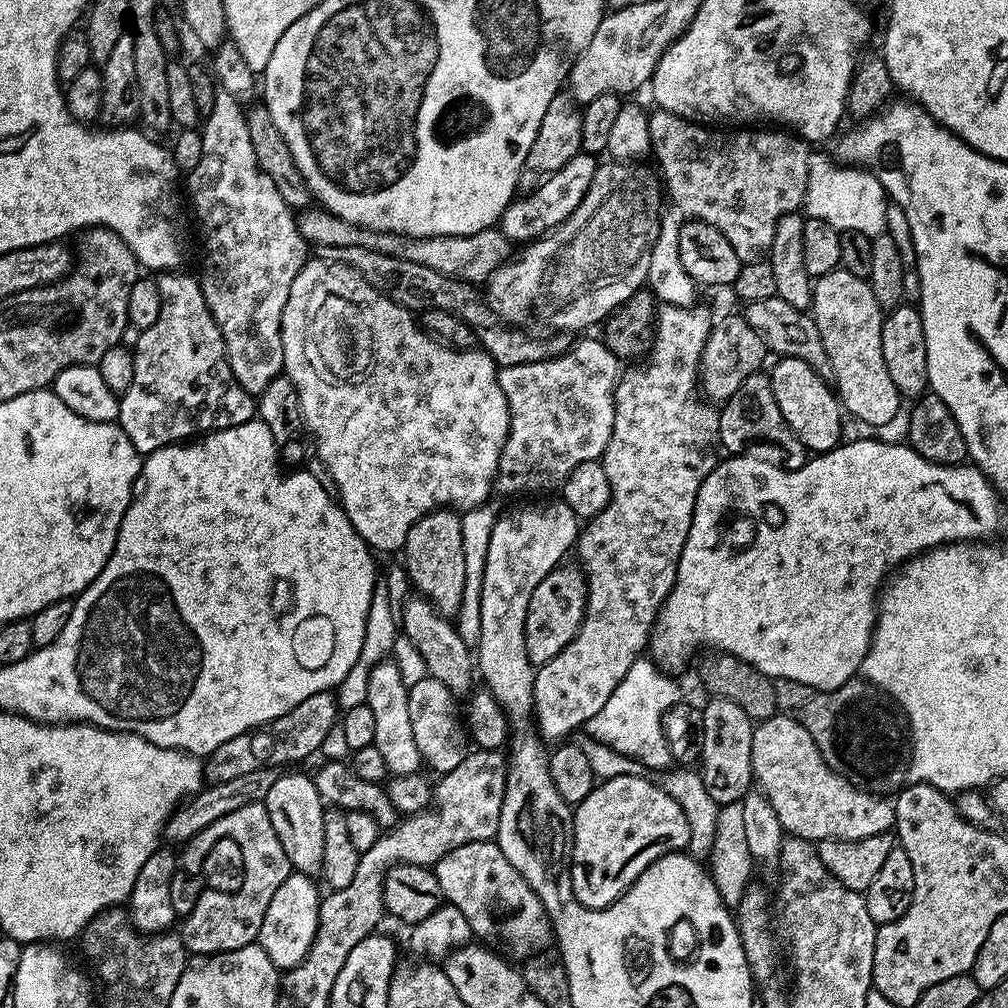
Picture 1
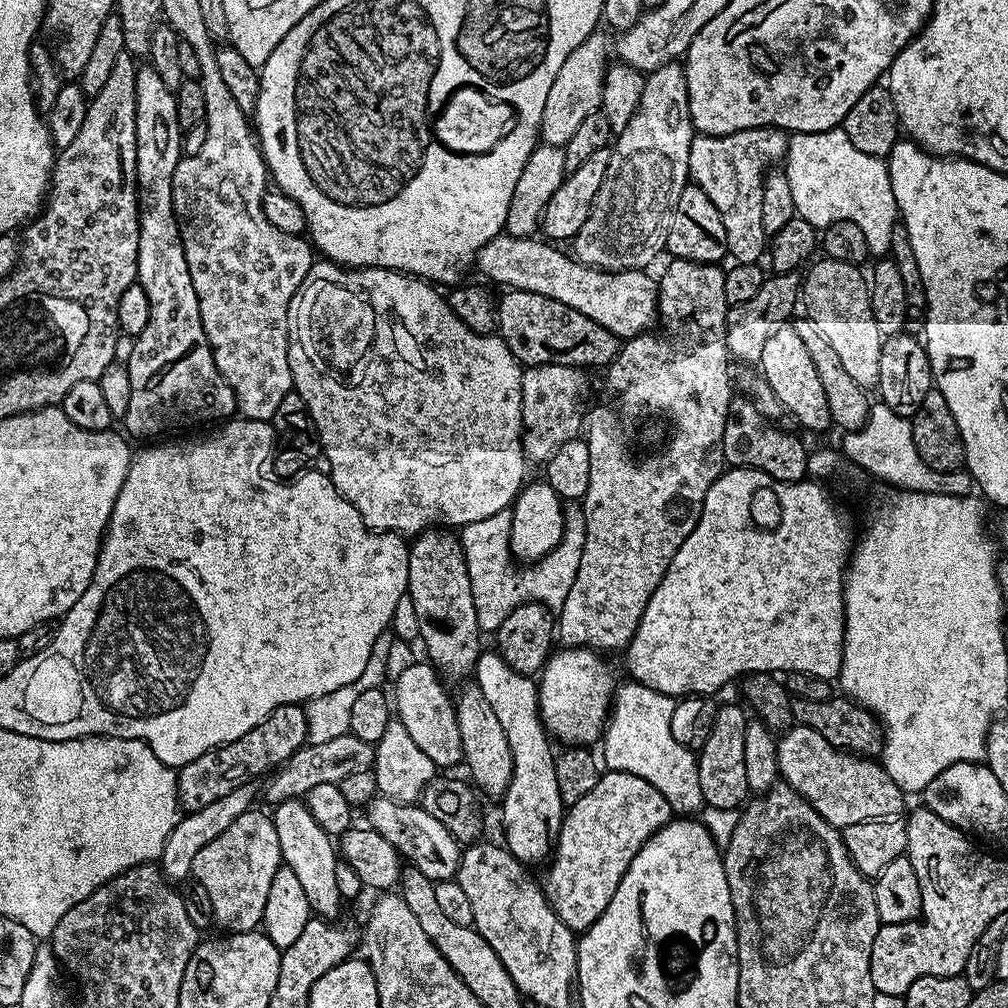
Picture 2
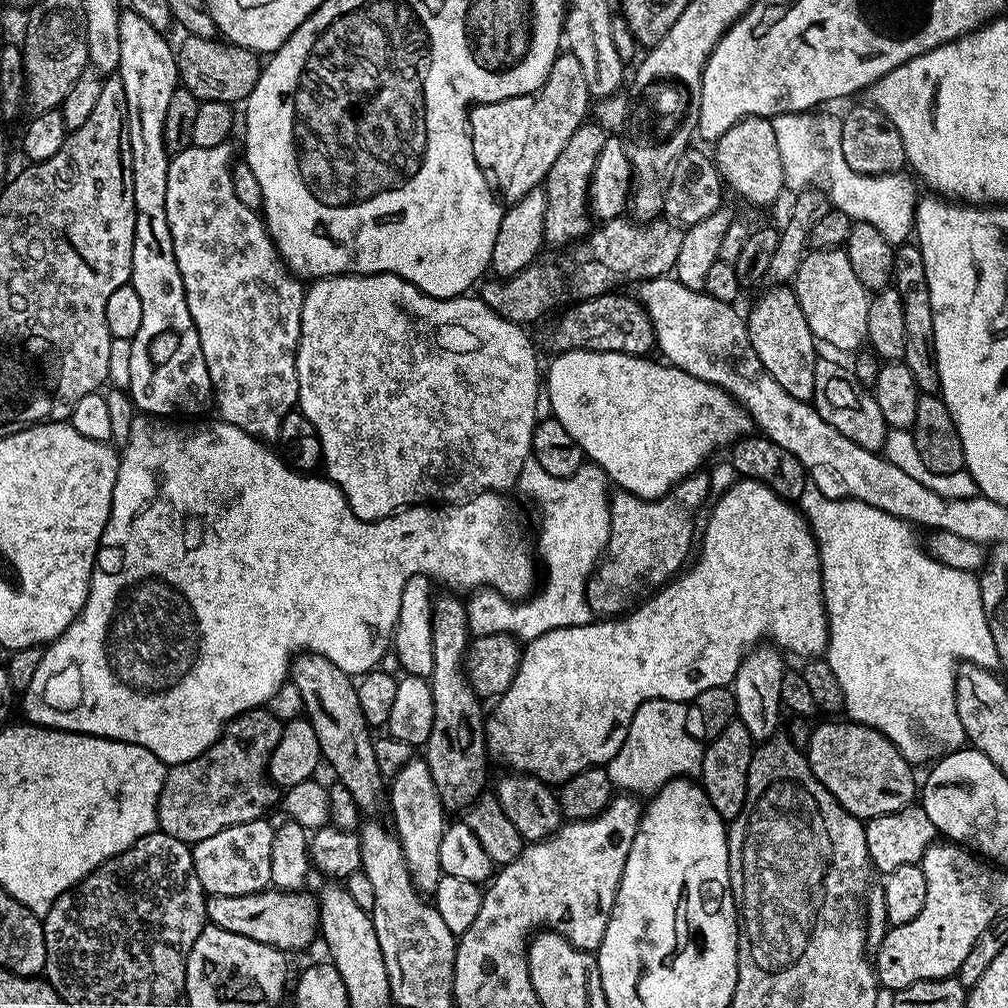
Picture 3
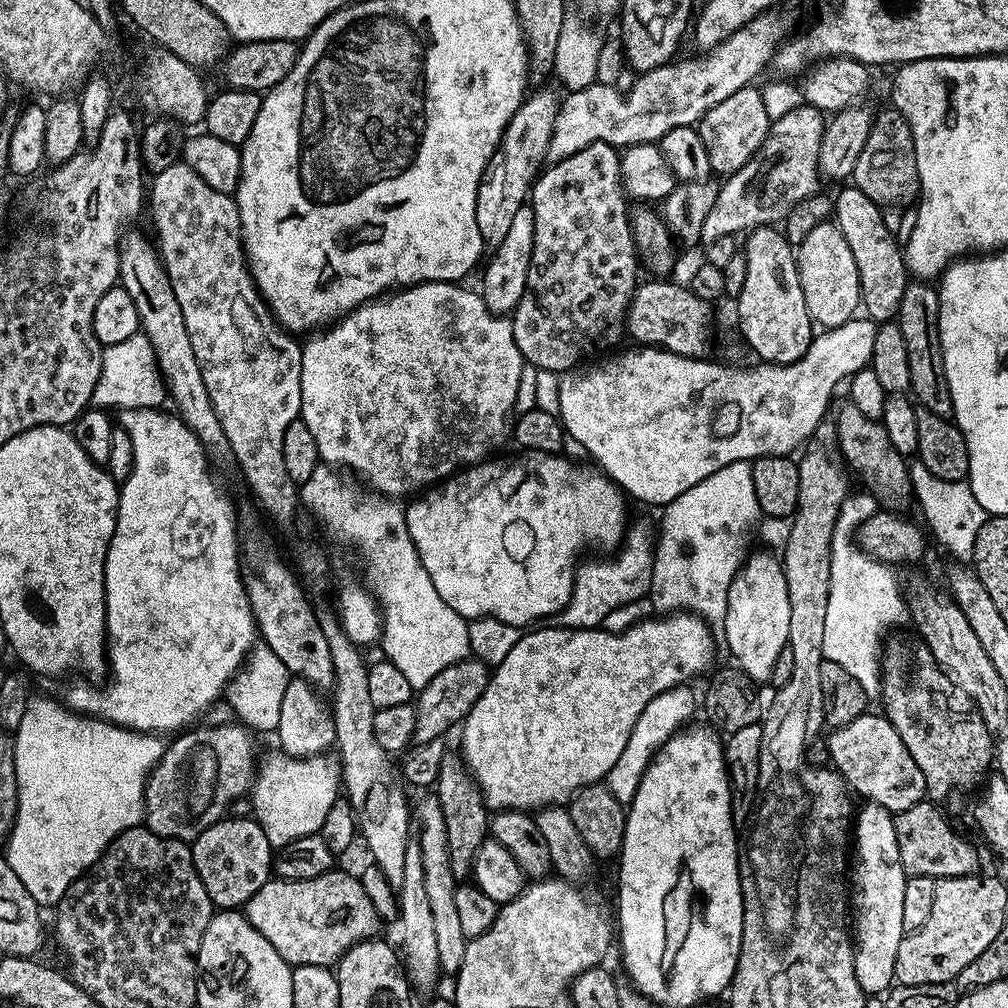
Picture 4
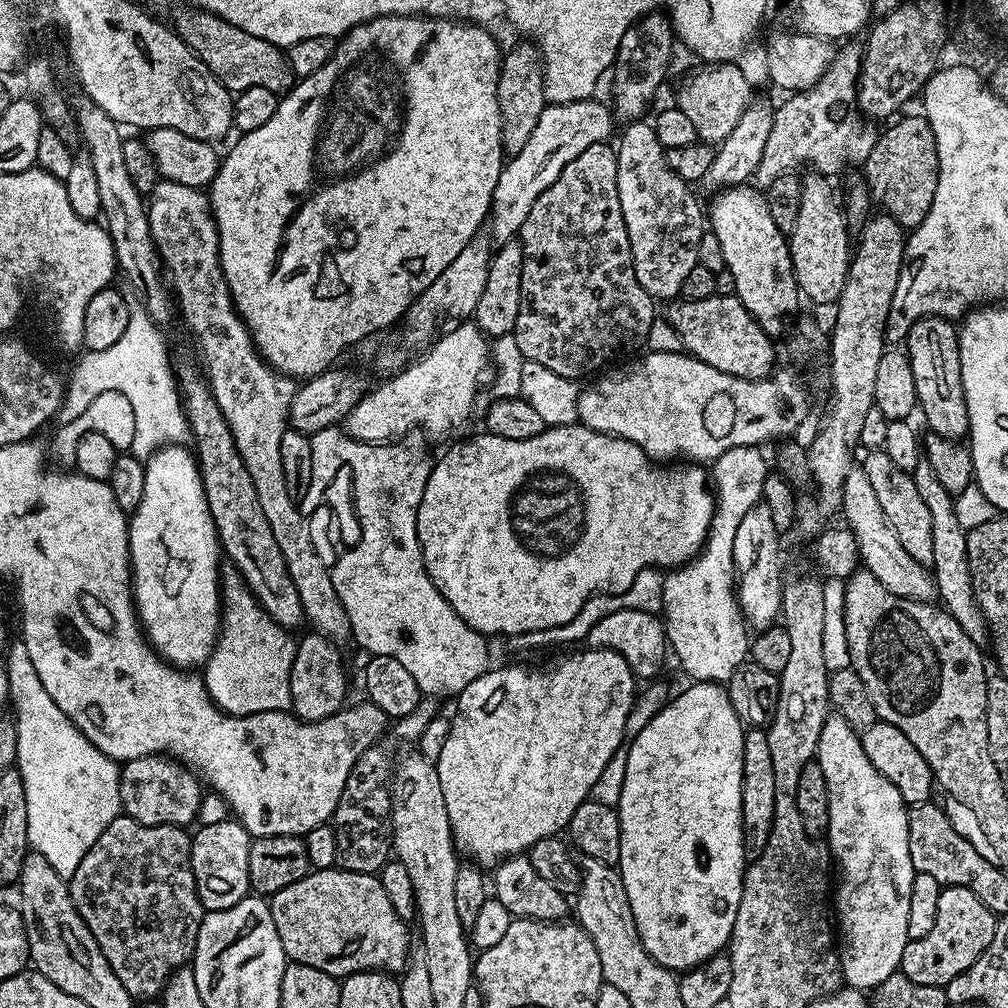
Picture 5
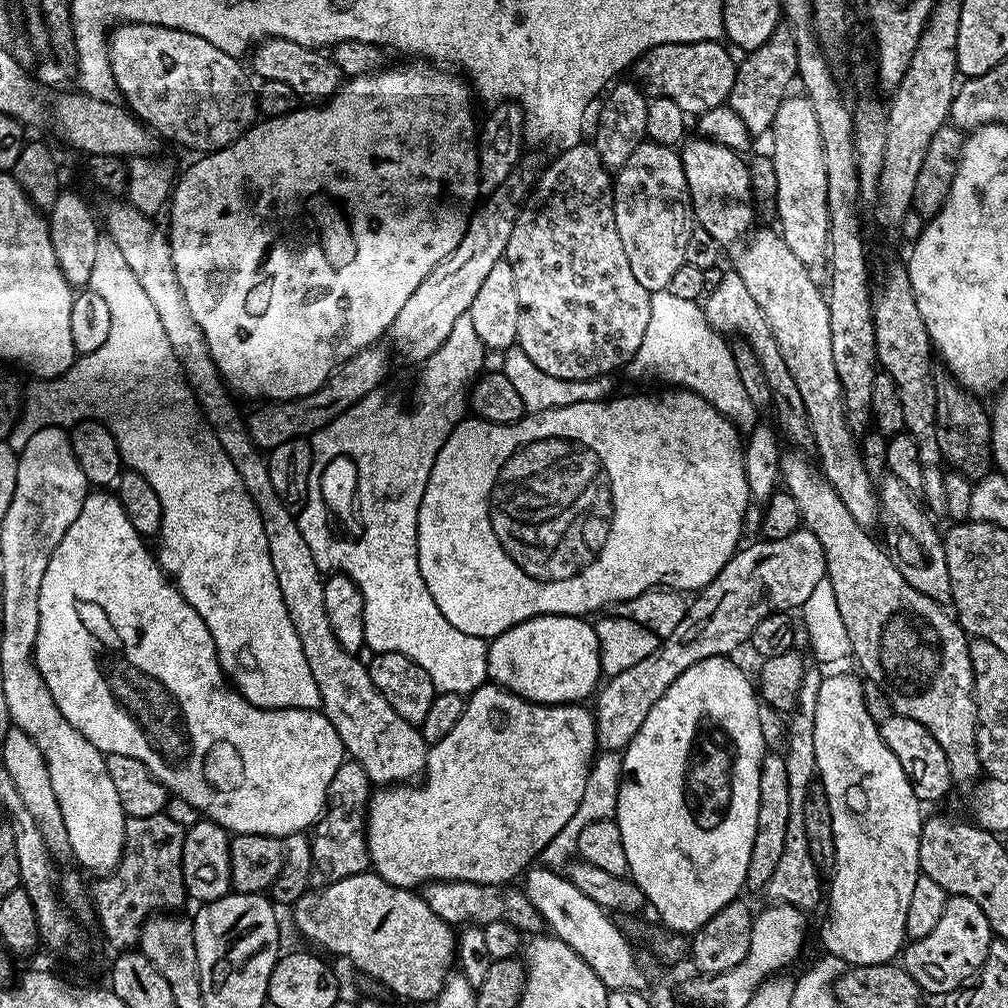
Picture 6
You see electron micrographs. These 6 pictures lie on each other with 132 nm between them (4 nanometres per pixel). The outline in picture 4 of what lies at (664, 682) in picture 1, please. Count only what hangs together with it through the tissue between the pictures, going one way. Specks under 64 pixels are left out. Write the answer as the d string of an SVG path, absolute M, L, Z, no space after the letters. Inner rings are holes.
M680 684L676 688L666 690L654 698L650 698L650 702L646 702L642 714L638 714L638 722L634 722L634 730L630 730L630 738L626 741L622 755L618 757L618 762L614 762L614 766L610 766L606 777L610 794L614 794L614 798L618 798L620 804L627 806L632 803L634 794L638 790L638 782L642 782L642 774L652 761L653 755L674 733L679 732L691 721L688 719L691 718L695 708L697 711L698 696L695 696L690 689L688 684Z

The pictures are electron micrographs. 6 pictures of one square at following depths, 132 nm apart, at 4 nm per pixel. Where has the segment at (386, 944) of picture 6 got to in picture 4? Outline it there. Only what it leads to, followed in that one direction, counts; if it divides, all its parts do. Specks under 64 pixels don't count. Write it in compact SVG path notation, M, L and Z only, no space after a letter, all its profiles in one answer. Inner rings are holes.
M333 870L309 880L281 880L270 878L248 899L242 911L245 918L282 954L290 965L322 966L335 965L344 956L344 951L358 942L373 939L382 927L382 921L359 879L348 872Z

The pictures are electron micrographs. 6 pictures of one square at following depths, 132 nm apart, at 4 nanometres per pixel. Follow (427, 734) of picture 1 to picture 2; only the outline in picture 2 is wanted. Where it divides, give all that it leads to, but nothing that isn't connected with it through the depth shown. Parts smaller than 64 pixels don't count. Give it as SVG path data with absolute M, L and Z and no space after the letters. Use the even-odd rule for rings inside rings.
M409 662L406 670L402 670L402 674L394 681L394 716L402 722L402 726L406 726L406 734L414 738L418 750L422 750L422 754L426 754L426 758L430 758L437 769L452 770L448 768L459 765L464 754L462 738L458 734L456 705L453 697L448 697L444 689L445 681L441 673L431 663L423 663Z

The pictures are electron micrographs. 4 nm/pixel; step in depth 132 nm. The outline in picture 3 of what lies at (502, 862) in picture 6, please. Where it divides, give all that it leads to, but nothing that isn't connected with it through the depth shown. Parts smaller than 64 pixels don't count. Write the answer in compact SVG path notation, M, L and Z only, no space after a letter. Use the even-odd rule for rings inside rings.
M737 479L720 497L712 510L708 525L703 525L704 545L700 548L700 557L691 561L687 569L688 576L681 575L673 578L663 588L651 593L639 606L631 609L619 618L600 618L591 624L570 626L550 630L538 638L527 641L520 653L518 674L514 674L514 682L495 701L496 709L490 712L486 720L486 739L488 751L504 764L509 764L511 771L516 774L537 776L549 786L559 786L587 768L607 766L618 754L622 742L626 742L626 734L638 706L651 700L678 700L692 702L702 690L711 688L727 688L736 679L736 671L745 656L761 642L771 642L785 653L793 652L803 658L820 658L828 651L828 615L824 605L824 587L820 573L820 551L812 533L812 527L795 503L782 499L774 490L770 490L757 480Z

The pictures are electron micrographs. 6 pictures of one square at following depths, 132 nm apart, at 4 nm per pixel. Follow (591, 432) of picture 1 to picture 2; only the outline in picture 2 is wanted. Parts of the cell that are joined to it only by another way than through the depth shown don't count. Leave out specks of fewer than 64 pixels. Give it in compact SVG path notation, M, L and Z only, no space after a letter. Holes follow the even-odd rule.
M533 364L524 368L522 378L522 422L524 431L524 454L529 461L547 462L566 442L577 439L581 435L582 425L586 420L584 408L584 375L578 368L561 364Z

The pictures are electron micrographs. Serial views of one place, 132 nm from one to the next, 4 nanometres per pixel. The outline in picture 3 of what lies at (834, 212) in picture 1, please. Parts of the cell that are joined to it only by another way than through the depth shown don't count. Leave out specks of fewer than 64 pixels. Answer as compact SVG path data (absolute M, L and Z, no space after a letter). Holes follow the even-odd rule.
M813 110L774 116L771 121L782 154L784 179L793 193L813 186L821 188L835 211L846 214L853 222L874 226L893 246L905 243L913 235L916 227L917 181L904 170L893 172L891 176L867 176L850 170L846 158L842 158L839 115L831 116L828 110Z

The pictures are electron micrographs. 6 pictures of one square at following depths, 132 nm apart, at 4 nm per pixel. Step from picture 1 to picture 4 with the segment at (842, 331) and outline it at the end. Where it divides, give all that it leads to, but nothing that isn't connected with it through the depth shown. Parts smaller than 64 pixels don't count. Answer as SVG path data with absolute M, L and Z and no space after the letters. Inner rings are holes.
M835 222L814 226L814 230L810 230L806 238L802 238L795 254L796 269L802 282L802 294L806 298L806 310L813 325L827 330L842 326L846 321L853 319L861 307L858 265L849 243Z

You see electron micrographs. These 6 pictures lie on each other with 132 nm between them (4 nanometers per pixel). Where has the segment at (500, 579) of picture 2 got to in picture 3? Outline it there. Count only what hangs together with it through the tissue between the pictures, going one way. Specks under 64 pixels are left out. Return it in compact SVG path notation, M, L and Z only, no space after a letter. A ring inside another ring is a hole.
M529 458L522 466L518 492L529 496L540 511L540 537L537 538L536 544L540 547L541 558L544 559L544 568L542 564L544 585L541 586L540 593L538 588L535 594L519 602L509 600L495 588L477 588L466 600L468 630L473 637L505 632L521 642L527 642L550 630L591 624L594 620L592 607L588 605L588 579L592 577L592 572L596 569L600 557L603 556L604 547L608 545L608 535L612 533L608 509L610 481L607 474L596 463L586 462L570 478L554 478L554 474L546 474L546 470L542 470L542 466L538 466L536 460Z

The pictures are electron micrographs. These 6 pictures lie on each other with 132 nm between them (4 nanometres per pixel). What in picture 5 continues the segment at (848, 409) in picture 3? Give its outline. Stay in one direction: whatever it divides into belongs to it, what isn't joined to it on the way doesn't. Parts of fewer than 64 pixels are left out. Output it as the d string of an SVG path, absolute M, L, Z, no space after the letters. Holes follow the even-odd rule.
M882 450L869 451L862 461L862 467L866 478L870 478L870 486L874 489L874 495L878 497L878 503L882 505L882 511L886 513L886 518L890 518L890 526L898 534L902 541L902 547L910 553L910 558L914 562L925 566L931 566L934 562L934 529L930 522L930 510L926 507L926 502L922 502L922 494L918 494L918 486L914 482L911 472L902 470Z

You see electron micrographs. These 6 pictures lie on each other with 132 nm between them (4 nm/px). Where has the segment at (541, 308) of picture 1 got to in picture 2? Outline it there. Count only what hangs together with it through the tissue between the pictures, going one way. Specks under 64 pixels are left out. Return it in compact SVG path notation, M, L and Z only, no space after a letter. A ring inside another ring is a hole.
M673 62L663 64L656 72L647 73L638 110L634 110L634 118L630 118L626 130L622 130L615 137L610 166L606 166L606 178L602 178L602 186L598 186L598 194L594 196L594 202L590 206L590 214L586 218L586 222L582 222L582 230L578 230L578 234L572 237L570 241L570 252L576 260L581 264L588 265L589 268L603 268L606 272L634 272L647 269L649 267L647 264L654 263L659 258L660 252L662 256L662 253L668 247L670 222L674 222L674 206L678 206L678 197L682 194L686 185L690 183L688 163L690 162L690 146L692 145L693 135L694 129L690 118L690 106L688 105L688 87L686 86L683 67L679 63Z

